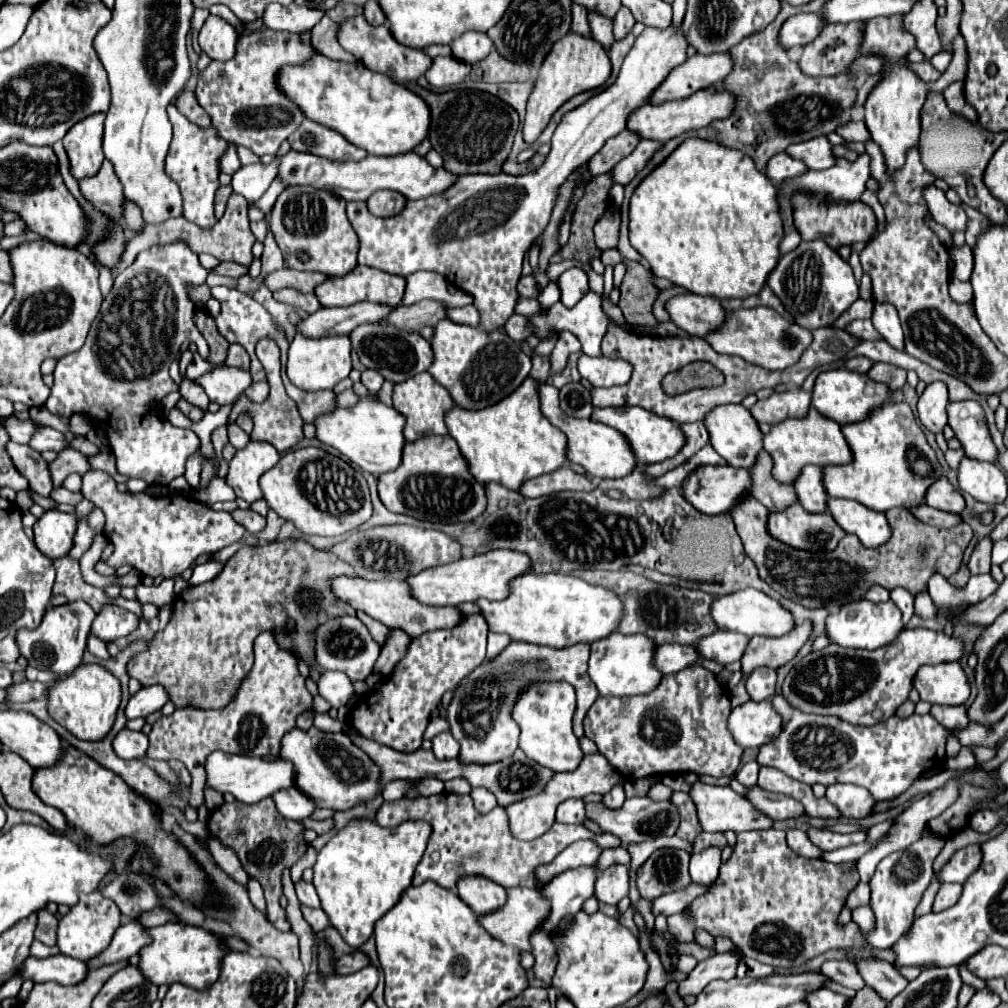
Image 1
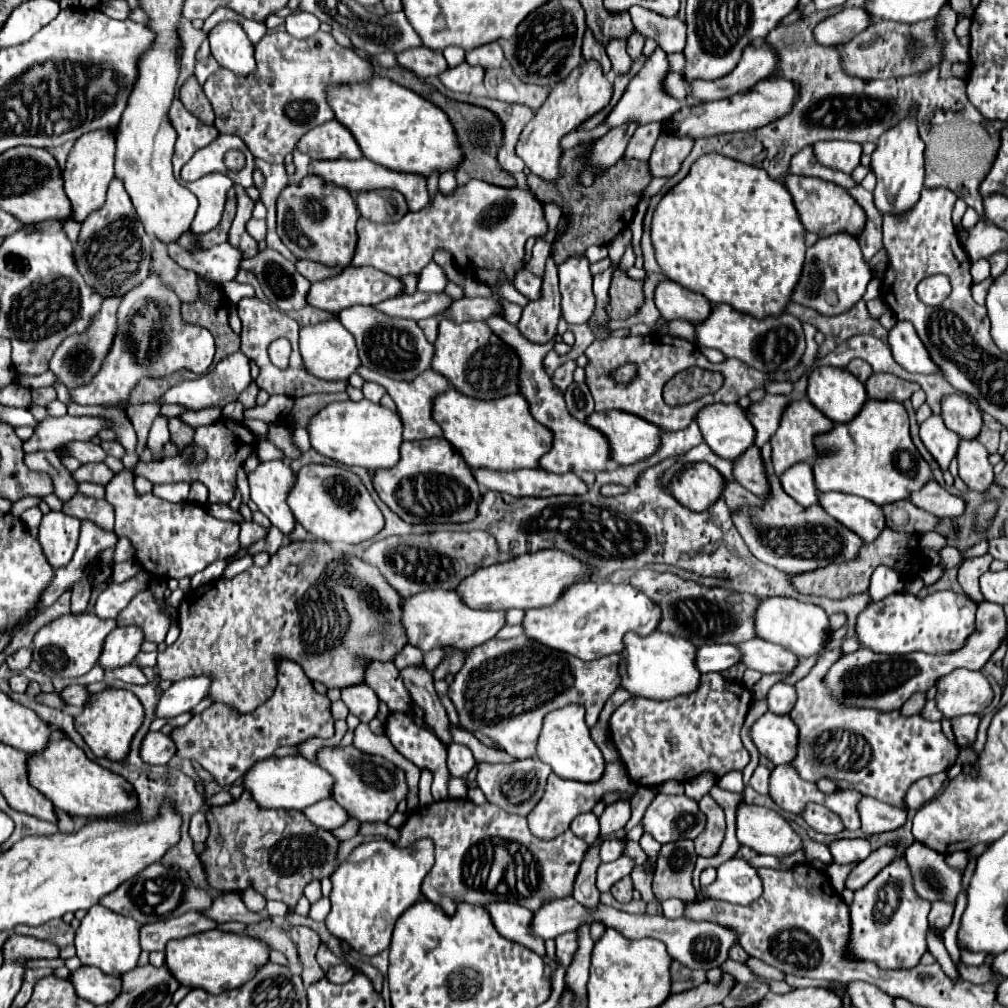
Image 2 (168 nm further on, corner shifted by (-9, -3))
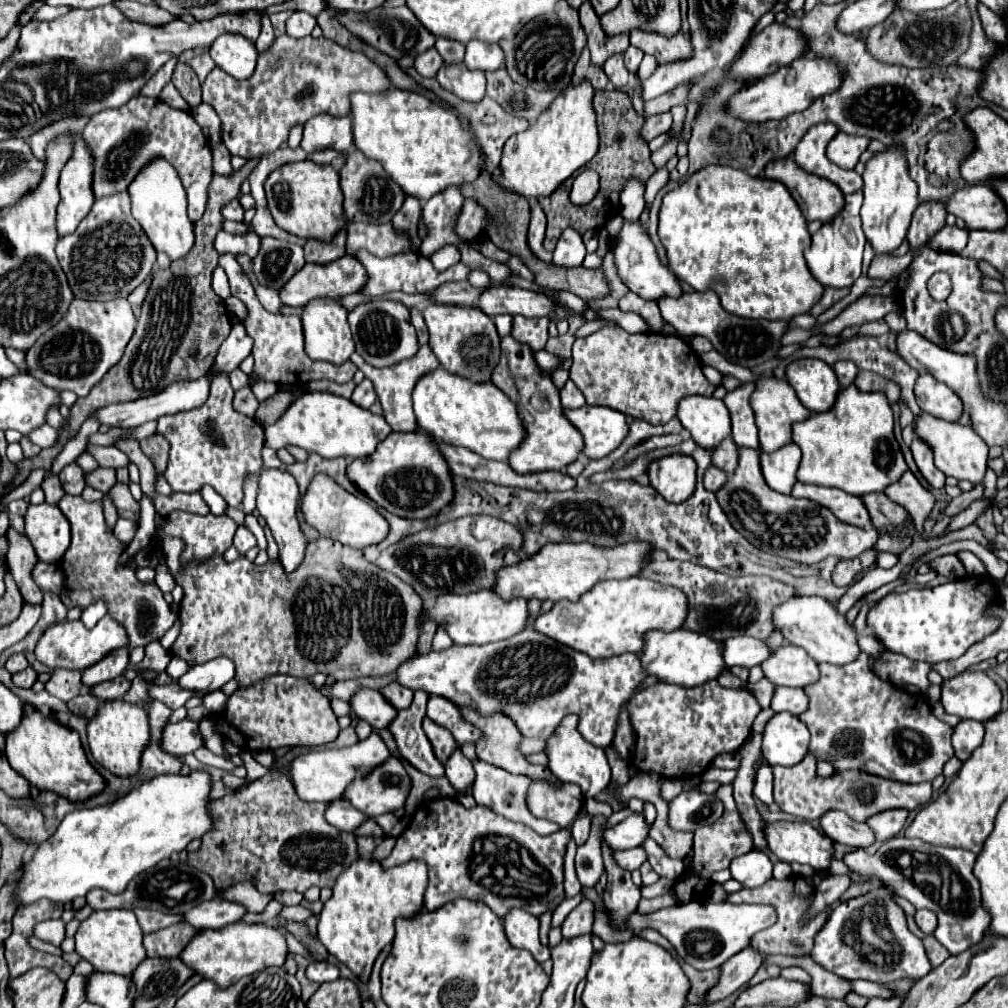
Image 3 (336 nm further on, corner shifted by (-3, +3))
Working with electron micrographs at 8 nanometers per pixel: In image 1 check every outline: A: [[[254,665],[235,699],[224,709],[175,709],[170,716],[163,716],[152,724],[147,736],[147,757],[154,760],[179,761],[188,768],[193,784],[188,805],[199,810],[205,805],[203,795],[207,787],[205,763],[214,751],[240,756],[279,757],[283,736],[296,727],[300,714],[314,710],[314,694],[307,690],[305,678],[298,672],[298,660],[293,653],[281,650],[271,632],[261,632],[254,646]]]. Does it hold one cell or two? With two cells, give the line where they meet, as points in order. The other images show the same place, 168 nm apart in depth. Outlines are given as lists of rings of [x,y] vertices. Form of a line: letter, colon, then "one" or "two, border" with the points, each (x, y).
A: one

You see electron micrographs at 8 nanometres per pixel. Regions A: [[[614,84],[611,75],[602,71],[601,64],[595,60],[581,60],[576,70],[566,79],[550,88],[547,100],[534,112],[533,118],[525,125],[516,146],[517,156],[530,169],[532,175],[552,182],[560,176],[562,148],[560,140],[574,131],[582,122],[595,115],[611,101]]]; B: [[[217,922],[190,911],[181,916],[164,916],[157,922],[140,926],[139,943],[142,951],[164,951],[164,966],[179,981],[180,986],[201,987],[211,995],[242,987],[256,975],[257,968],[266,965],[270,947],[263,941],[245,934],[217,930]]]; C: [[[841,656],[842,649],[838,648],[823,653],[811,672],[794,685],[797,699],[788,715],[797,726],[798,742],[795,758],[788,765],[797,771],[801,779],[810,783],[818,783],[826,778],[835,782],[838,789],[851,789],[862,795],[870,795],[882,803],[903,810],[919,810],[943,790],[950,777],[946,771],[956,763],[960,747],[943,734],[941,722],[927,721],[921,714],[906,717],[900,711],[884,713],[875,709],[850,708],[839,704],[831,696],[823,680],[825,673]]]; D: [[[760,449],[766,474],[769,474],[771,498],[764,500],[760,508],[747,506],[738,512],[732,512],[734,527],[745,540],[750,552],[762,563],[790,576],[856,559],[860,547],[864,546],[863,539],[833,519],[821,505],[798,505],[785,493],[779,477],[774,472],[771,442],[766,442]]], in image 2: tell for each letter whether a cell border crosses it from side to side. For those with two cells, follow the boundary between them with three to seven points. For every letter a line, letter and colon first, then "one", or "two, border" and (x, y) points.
A: one
B: two, border (215, 928), (187, 934), (183, 938), (170, 939), (164, 946), (164, 950)
C: two, border (945, 772), (942, 770), (921, 776), (913, 782), (904, 797), (908, 808)
D: one

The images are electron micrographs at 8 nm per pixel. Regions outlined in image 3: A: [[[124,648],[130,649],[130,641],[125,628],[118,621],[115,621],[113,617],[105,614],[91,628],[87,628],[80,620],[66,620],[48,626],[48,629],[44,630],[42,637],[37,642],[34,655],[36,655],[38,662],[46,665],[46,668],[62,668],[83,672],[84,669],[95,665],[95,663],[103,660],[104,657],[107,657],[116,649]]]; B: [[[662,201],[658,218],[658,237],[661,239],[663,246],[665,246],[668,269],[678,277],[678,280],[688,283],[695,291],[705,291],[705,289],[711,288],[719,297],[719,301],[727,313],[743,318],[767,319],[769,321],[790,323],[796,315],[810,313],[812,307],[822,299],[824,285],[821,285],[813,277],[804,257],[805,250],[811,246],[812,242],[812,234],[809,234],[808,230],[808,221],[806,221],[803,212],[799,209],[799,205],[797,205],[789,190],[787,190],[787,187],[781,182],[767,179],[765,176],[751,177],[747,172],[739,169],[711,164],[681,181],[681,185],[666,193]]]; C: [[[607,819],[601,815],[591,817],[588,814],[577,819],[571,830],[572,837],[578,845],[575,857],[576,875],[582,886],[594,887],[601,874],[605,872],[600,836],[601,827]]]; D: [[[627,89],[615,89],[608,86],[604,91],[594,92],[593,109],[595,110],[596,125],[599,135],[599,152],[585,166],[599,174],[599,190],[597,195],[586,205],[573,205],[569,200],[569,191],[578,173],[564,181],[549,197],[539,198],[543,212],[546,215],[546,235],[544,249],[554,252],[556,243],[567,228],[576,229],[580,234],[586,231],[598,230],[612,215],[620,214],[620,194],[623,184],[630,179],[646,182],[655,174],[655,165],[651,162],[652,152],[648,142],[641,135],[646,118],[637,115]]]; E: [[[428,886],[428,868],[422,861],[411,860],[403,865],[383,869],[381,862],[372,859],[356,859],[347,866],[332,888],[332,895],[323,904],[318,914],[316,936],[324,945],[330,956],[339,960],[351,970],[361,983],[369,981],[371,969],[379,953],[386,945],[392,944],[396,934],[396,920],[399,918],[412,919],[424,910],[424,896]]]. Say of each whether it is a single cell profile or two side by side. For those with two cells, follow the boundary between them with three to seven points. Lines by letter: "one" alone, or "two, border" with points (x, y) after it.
A: one
B: one
C: two, border (592, 817), (589, 835), (586, 841), (578, 846)
D: one
E: one

